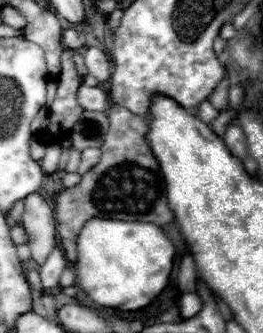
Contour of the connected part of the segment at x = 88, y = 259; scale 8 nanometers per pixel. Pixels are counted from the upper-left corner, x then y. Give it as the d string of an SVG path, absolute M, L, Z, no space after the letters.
M91 219L77 239L79 257L72 265L77 285L93 303L115 311L139 311L151 305L169 285L175 247L161 227L141 221Z

